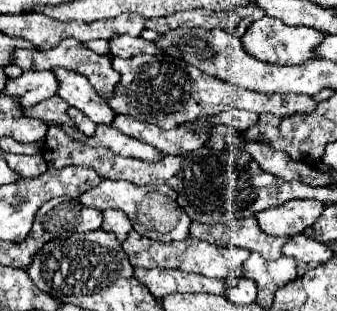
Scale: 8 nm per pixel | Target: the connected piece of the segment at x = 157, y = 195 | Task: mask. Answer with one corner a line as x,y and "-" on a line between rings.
102,181
98,187
82,193
78,201
86,207
94,207
98,211
104,209
120,209
128,215
132,221
134,229
140,235
146,235
150,239
156,239
160,243
170,243
170,241
180,241
190,235
190,217
184,213
184,209
176,203
176,191
170,189
170,185
146,185
138,187
128,181

